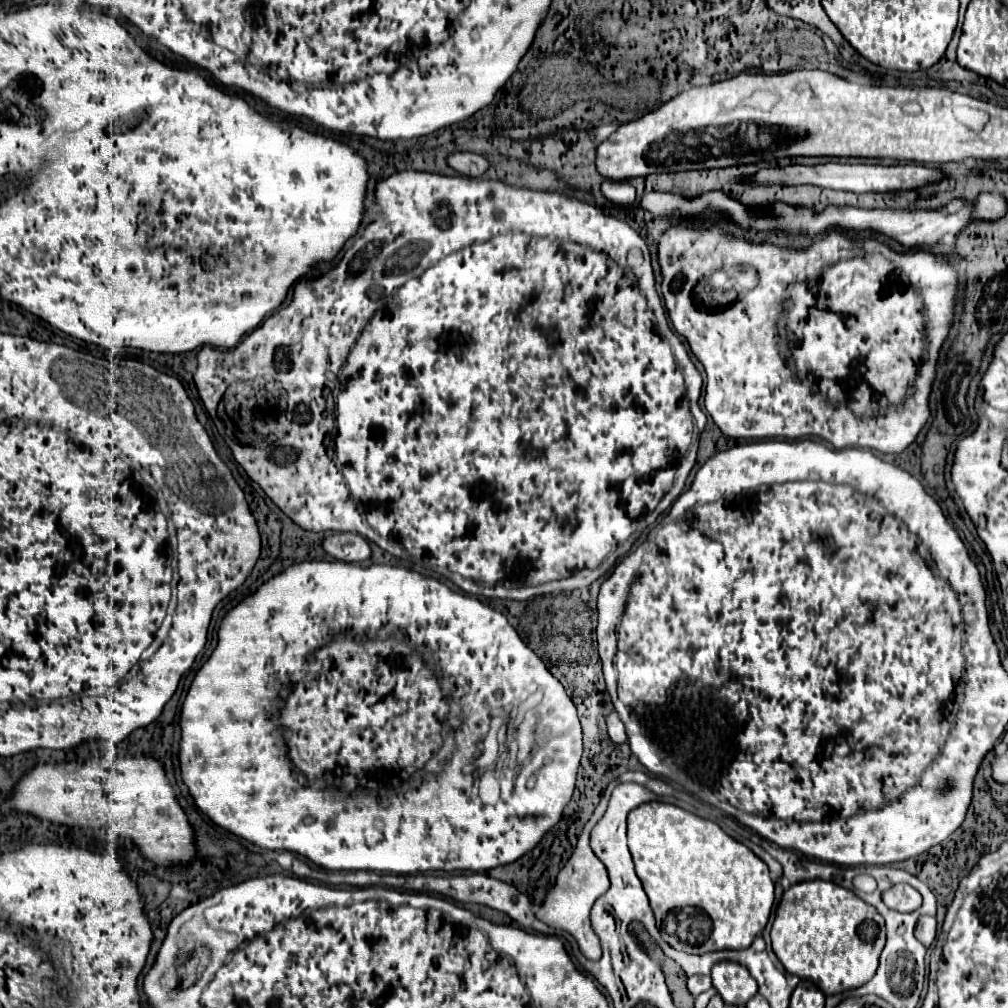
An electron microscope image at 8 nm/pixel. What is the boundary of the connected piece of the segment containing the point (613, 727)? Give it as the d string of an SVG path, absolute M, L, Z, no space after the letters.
M610 713L608 719L606 719L606 723L608 723L608 735L610 735L610 739L612 739L616 745L622 745L622 743L628 741L626 729L624 729L624 725L622 725L622 721L618 719L616 713Z

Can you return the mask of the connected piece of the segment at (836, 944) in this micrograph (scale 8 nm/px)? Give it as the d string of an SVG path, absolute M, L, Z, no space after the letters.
M814 879L784 891L772 923L772 951L790 975L812 981L824 995L858 989L868 983L886 943L882 915L852 891Z

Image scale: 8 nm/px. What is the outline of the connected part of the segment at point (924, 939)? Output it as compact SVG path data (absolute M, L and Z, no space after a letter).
M920 917L914 935L920 943L924 943L924 947L930 947L936 937L936 917Z

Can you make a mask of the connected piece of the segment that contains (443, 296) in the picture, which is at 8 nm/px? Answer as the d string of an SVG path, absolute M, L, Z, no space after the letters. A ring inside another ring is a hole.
M400 171L400 173L394 173L394 175L390 175L390 177L388 177L388 179L382 179L382 181L380 181L380 183L378 183L378 185L376 185L376 191L374 191L374 199L376 199L376 203L378 203L378 207L380 207L380 213L378 213L378 215L376 215L376 219L374 219L374 221L370 221L370 223L368 223L368 225L366 225L366 227L364 227L364 229L362 229L362 231L360 231L360 233L358 233L358 235L356 235L356 237L354 237L354 239L352 239L352 241L350 241L350 243L348 243L348 247L346 247L346 249L344 249L344 253L342 253L342 257L340 257L340 259L338 259L338 261L336 261L336 265L332 265L332 267L330 267L330 269L328 269L328 271L324 271L324 273L320 273L320 277L304 277L304 279L300 279L300 281L298 281L298 283L296 283L296 285L294 285L294 289L292 289L292 295L290 295L290 299L288 299L288 301L286 301L286 303L284 303L284 305L282 305L282 307L280 307L280 309L278 309L278 311L274 311L274 313L272 313L272 315L270 315L270 317L268 317L268 319L266 319L266 321L264 321L264 323L262 323L262 325L260 325L260 327L258 327L258 329L254 329L254 331L252 331L252 333L248 333L248 335L246 335L246 337L244 337L244 339L242 339L242 341L240 341L240 343L238 343L238 345L236 345L236 347L232 347L232 349L216 349L216 347L208 347L208 345L204 345L204 347L202 347L202 349L200 349L200 351L198 351L198 355L196 355L196 359L198 359L198 369L196 369L196 373L194 373L194 381L196 381L196 387L198 387L198 393L200 393L200 397L202 397L202 402L203 402L203 404L204 404L204 406L205 406L205 408L206 408L206 411L207 411L207 413L208 413L208 415L209 415L209 417L210 417L210 418L211 418L211 420L212 420L212 422L213 422L213 423L214 423L214 425L215 425L215 426L216 426L216 428L217 428L217 430L218 430L218 432L219 432L219 433L220 433L220 434L221 434L221 435L222 435L222 436L223 436L223 437L224 437L224 439L232 439L232 438L230 438L230 437L227 437L227 436L225 436L225 435L224 435L224 434L225 434L225 430L226 430L226 427L225 427L225 425L224 425L224 422L223 422L223 421L222 421L222 419L221 419L221 418L220 418L220 417L219 417L219 416L218 416L218 413L217 413L217 408L218 408L218 403L220 403L220 399L222 399L222 395L224 395L224 391L226 391L226 389L228 389L228 385L230 385L230 383L234 383L234 381L240 381L240 379L254 379L254 377L258 377L258 375L272 375L272 377L274 377L274 379L276 379L276 381L280 381L280 383L282 383L282 387L284 387L284 389L286 389L286 391L288 391L288 409L286 409L286 417L288 417L288 421L290 421L290 423L292 423L292 425L290 425L290 431L288 431L288 435L286 435L286 437L284 437L284 441L282 441L282 445L278 445L278 449L276 449L276 451L272 451L272 449L270 449L270 451L264 451L264 449L262 449L262 453L256 453L256 451L242 451L242 445L240 445L240 443L238 443L238 441L226 441L226 443L228 443L228 447L230 447L230 449L232 449L232 455L234 455L234 459L236 459L236 461L238 461L238 463L240 463L240 465L242 465L242 469L244 469L244 471L246 471L246 473L248 473L248 477L250 477L250 479L252 479L252 481L256 481L256 483L258 483L258 485L260 485L260 487L262 487L262 489L264 489L264 493L266 493L266 495L268 495L268 497L270 497L270 499L272 499L272 501L274 501L274 503L276 503L276 505L278 505L278 507L280 507L280 509L282 509L282 511L284 511L284 513L286 513L286 515L288 515L288 517L290 517L290 519L292 519L292 521L294 521L294 523L298 523L298 525L300 525L300 527L302 527L302 529L306 529L306 531L316 531L316 533L324 533L324 531L334 531L334 533L358 533L358 535L362 535L362 537L366 537L366 539L370 539L370 541L374 541L374 543L376 543L376 545L378 545L378 547L382 547L382 549L384 549L384 551L388 551L388 553L392 553L392 549L388 549L388 541L384 541L384 537L386 537L386 539L390 539L390 541L396 541L396 543L398 543L398 545L400 545L400 547L402 547L402 549L404 549L404 551L406 551L406 553L408 553L408 559L410 559L410 561L414 561L414 563L416 563L416 565L420 565L420 567L424 567L424 569L430 569L430 567L432 567L432 569L434 569L434 571L440 571L440 573L442 573L442 575L444 575L444 577L446 577L446 579L450 579L450 581L452 581L452 583L454 583L454 585L456 585L456 587L460 587L460 589L462 589L462 591L464 591L464 593L468 593L468 591L470 591L470 595L472 595L472 593L474 593L474 595L484 595L484 597L486 597L486 598L498 598L498 599L509 599L509 600L512 600L512 599L516 599L516 601L524 601L524 599L530 599L530 597L536 597L536 595L542 595L542 593L554 593L554 591L574 591L574 589L580 589L580 587L588 587L588 585L592 585L592 583L594 583L594 581L596 581L596 579L600 579L600 577L604 577L604 575L606 575L606 573L608 573L608 571L610 571L610 567L612 567L612 565L615 565L615 563L616 563L616 562L617 562L617 561L618 561L618 560L619 560L619 559L620 559L620 558L622 558L622 557L624 557L624 556L626 556L626 555L627 555L627 554L628 554L628 553L629 553L629 551L630 551L630 550L631 550L631 548L632 548L632 545L633 545L633 543L634 543L634 541L635 541L635 537L634 537L634 536L632 536L632 537L630 537L630 535L632 535L632 533L634 533L634 531L636 531L636 529L638 529L638 519L640 519L640 517L642 517L642 515L644 515L644 513L646 513L646 514L645 514L645 515L644 515L644 516L643 516L643 517L642 517L642 518L641 518L641 519L640 519L640 522L641 522L641 523L643 523L643 525L642 525L642 527L650 527L650 526L652 526L652 525L654 525L654 524L655 524L655 522L656 522L656 520L657 520L657 519L658 519L658 517L659 517L659 516L660 516L660 515L662 515L662 514L663 514L663 513L665 513L665 512L666 512L666 511L667 511L667 510L668 510L668 509L669 509L669 508L670 508L670 506L671 506L671 505L672 505L672 503L673 503L673 502L674 502L674 501L675 501L675 500L676 500L676 499L677 499L677 498L678 498L678 497L679 497L679 495L680 495L680 494L681 494L681 493L682 493L682 492L683 492L683 489L684 489L684 487L685 487L685 483L686 483L686 480L687 480L687 478L688 478L688 476L689 476L689 473L690 473L690 469L692 469L692 467L694 467L694 463L696 463L696 447L698 447L698 443L696 443L696 441L698 441L698 435L700 435L700 431L702 431L702 429L704 429L704 423L706 423L706 415L704 415L704 413L702 413L702 411L700 411L700 407L698 407L698 397L700 397L700 389L702 389L702 375L700 375L700 371L698 371L698 369L696 369L696 367L694 367L694 363L692 363L692 361L690 361L690 355L688 355L688 351L686 351L686 347L684 347L684 345L682 345L682 341L680 341L680 339L678 339L678 337L676 337L676 335L674 335L674 333L672 333L672 331L670 331L670 327L668 327L668 323L666 323L666 313L664 313L664 307L662 307L662 305L660 305L660 297L658 297L658 291L656 291L656 277L654 277L654 269L652 269L652 259L650 259L650 251L648 251L648 245L646 245L646 243L644 243L644 241L642 241L642 237L640 237L640 235L638 235L638 233L636 233L636 231L634 231L634 229L632 229L632 227L630 227L630 225L628 225L628 223L624 223L624 221L620 221L620 219L614 219L614 217L606 217L606 215L604 215L604 213L602 213L602 211L600 211L600 209L596 209L596 207L592 207L592 205L588 205L588 203L582 203L582 201L576 201L576 199L568 199L568 197L566 197L566 195L560 195L560 193L544 193L544 191L530 191L530 189L524 189L524 187L508 187L508 185L504 185L504 183L500 183L500 181L484 181L484 179L468 179L468 177L444 177L444 175L436 175L436 173L422 173L422 171ZM352 329L362 329L362 331L360 331L360 337L358 337L358 339L356 339L356 341L354 341L354 335L352 335ZM334 373L336 373L336 389L330 389L330 391L332 391L332 401L334 401L334 409L336 409L336 433L332 433L332 428L333 428L333 421L334 421L334 419L333 419L333 418L332 418L332 413L328 413L328 411L326 411L326 401L324 401L324 397L322 397L322 391L324 391L324 389L326 389L326 387L328 387L328 385L330 385L330 383L332 383L332 379L334 379ZM548 541L576 541L576 543L564 543L564 549L562 549L562 545L556 545L556 543L552 543L552 545L548 545Z

